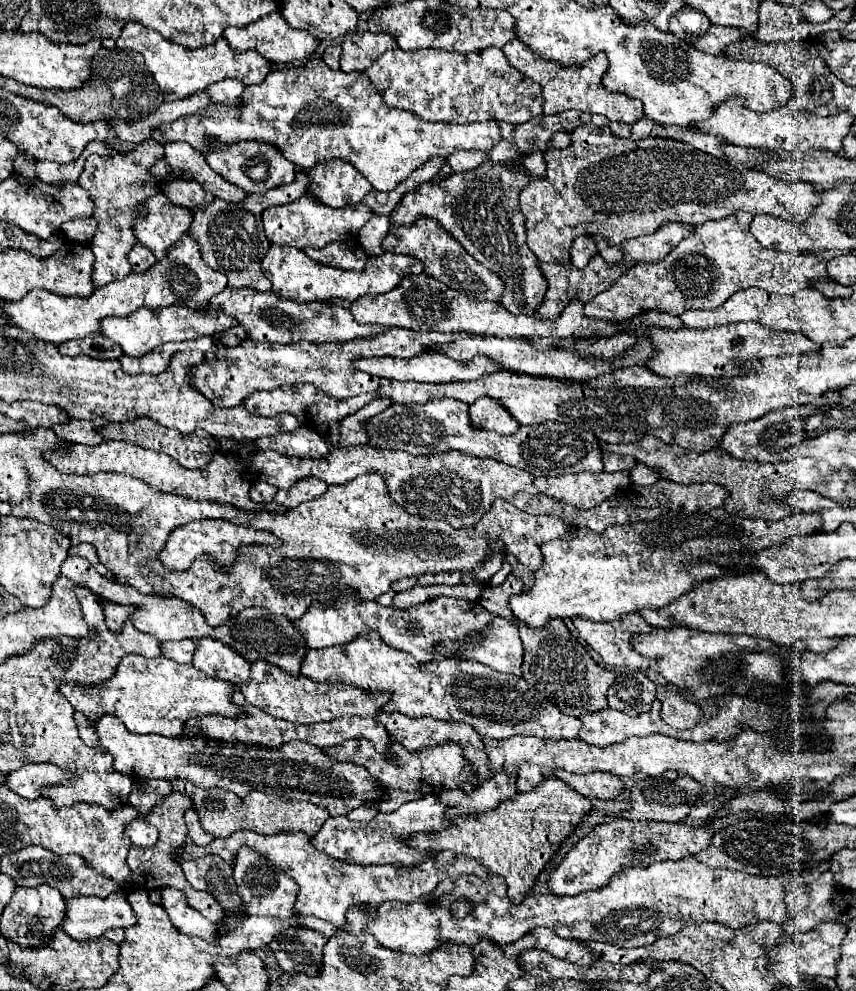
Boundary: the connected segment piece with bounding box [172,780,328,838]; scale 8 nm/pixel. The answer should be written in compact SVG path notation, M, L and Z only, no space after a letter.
M172 780L172 786L176 792L184 792L192 798L192 804L200 816L202 828L214 838L226 838L228 834L242 828L258 834L276 834L280 830L286 830L286 832L306 832L308 836L312 836L320 830L320 826L328 818L328 810L320 806L314 806L310 802L274 798L258 790L252 790L246 798L238 798L236 794L222 788L202 790L202 788L196 788L192 782L182 782L182 780Z

